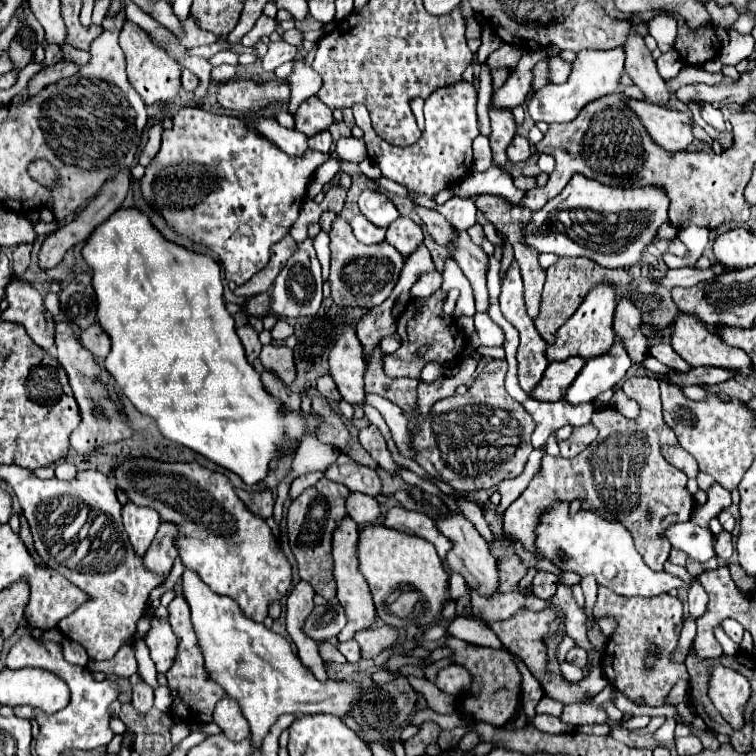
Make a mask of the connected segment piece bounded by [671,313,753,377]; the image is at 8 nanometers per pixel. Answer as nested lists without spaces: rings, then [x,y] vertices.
[[[677,313],[675,325],[671,327],[671,345],[687,363],[691,363],[691,367],[723,367],[723,369],[729,369],[729,371],[733,371],[735,375],[741,375],[741,377],[753,375],[753,365],[751,365],[749,355],[739,347],[731,347],[731,345],[723,343],[695,315]]]

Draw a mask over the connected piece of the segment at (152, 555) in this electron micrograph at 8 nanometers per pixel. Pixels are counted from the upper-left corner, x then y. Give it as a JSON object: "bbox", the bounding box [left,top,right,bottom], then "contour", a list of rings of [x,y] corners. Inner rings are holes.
{"bbox":[143,523,177,575],"contour":[[[161,523],[151,547],[147,549],[143,557],[143,565],[149,571],[155,571],[157,575],[167,575],[177,559],[177,547],[175,547],[175,527],[171,523]]]}

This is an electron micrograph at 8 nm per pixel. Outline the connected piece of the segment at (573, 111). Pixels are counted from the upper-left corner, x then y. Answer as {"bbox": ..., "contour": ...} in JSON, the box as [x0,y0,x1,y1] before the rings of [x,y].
{"bbox":[527,47,625,123],"contour":[[[621,47],[609,51],[593,51],[593,49],[579,51],[571,65],[571,75],[565,83],[545,85],[539,91],[535,91],[533,99],[527,105],[529,115],[535,121],[545,121],[545,123],[571,123],[589,101],[595,101],[619,89],[619,79],[623,75],[623,61],[625,61],[625,51]]]}

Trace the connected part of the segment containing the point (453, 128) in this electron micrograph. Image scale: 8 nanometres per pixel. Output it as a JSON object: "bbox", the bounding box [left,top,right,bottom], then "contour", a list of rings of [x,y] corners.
{"bbox":[353,81,479,197],"contour":[[[459,81],[449,87],[437,89],[427,101],[425,101],[425,131],[421,139],[409,147],[395,147],[377,137],[377,133],[371,127],[369,111],[363,105],[353,105],[353,115],[357,121],[357,127],[365,131],[365,143],[369,157],[375,159],[379,169],[383,171],[383,177],[405,185],[409,191],[433,197],[441,189],[453,187],[463,175],[467,175],[473,167],[473,151],[471,143],[479,135],[477,127],[477,91],[473,83]]]}

